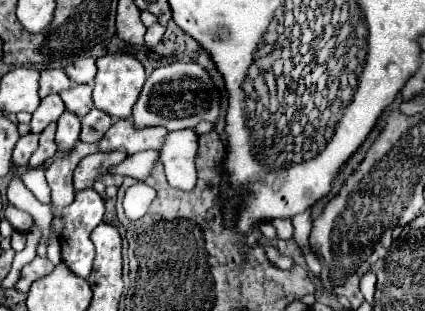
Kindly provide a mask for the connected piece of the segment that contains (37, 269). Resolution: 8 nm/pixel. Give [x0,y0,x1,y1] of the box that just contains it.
[16,256,54,292]

